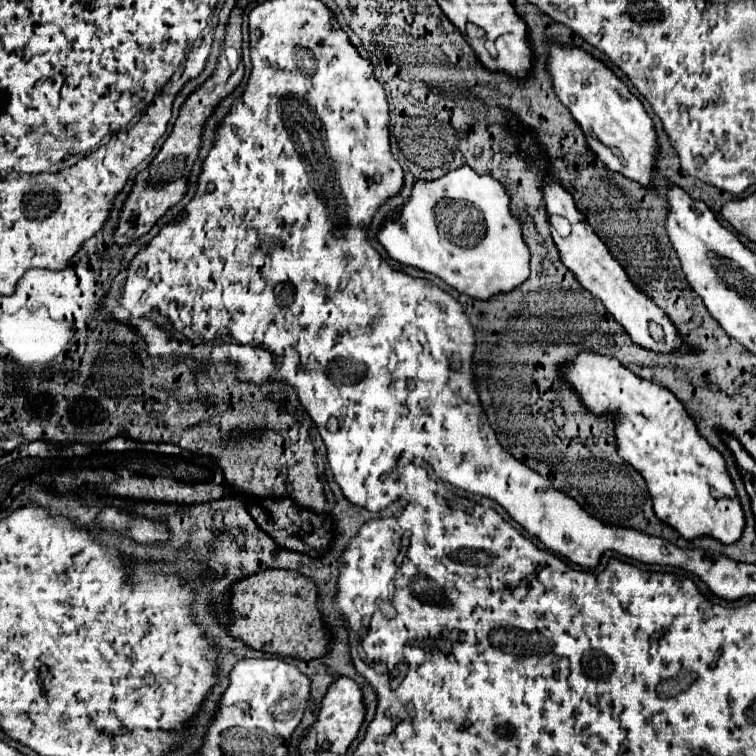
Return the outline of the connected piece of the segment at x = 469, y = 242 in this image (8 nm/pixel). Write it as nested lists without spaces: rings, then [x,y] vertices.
[[[467,165],[435,181],[417,181],[403,213],[397,221],[385,223],[377,239],[397,263],[433,273],[473,299],[487,301],[509,293],[521,287],[531,271],[531,253],[523,241],[521,219],[509,213],[505,187],[491,175],[477,175]]]

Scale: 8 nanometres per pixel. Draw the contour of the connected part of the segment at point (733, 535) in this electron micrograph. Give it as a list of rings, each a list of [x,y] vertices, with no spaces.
[[[581,351],[571,365],[563,367],[565,379],[579,393],[581,401],[593,413],[613,413],[615,415],[615,435],[619,453],[625,461],[629,461],[647,481],[649,493],[653,497],[655,515],[677,529],[687,541],[697,537],[713,537],[723,545],[731,545],[741,539],[745,529],[745,513],[741,501],[737,497],[735,485],[727,473],[727,465],[723,455],[711,447],[705,439],[701,439],[691,415],[685,411],[683,403],[675,399],[675,395],[657,383],[639,379],[633,371],[623,367],[613,357],[593,355],[593,351]]]

